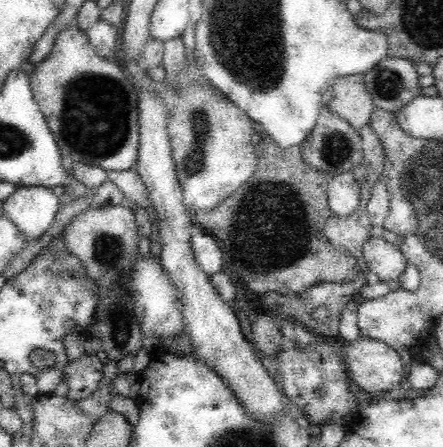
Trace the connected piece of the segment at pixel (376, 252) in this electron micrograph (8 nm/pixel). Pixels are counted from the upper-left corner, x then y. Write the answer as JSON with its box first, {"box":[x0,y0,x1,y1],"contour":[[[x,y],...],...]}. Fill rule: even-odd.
{"box":[362,236,407,282],"contour":[[[371,236],[364,243],[362,254],[367,262],[369,271],[373,271],[373,273],[377,274],[381,282],[399,281],[403,271],[406,269],[407,260],[402,254],[400,247],[387,242],[382,236]]]}

